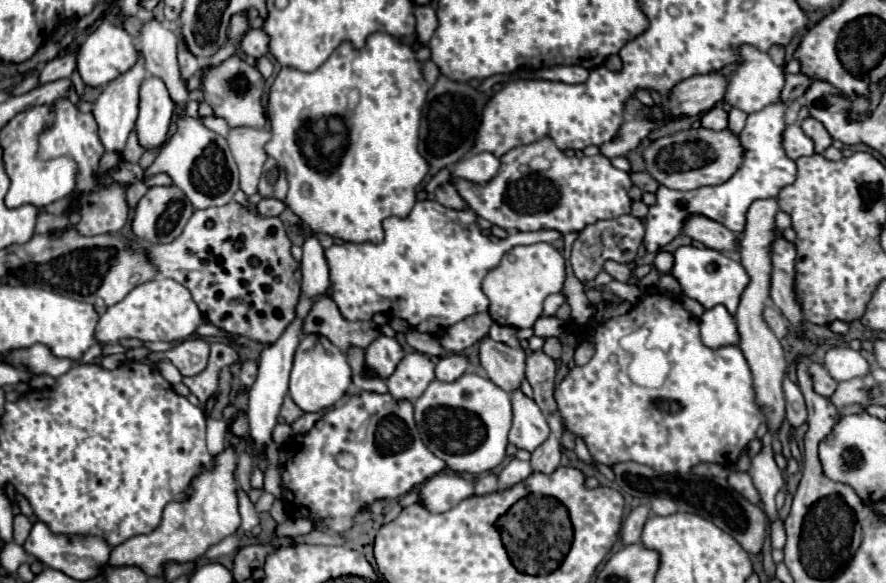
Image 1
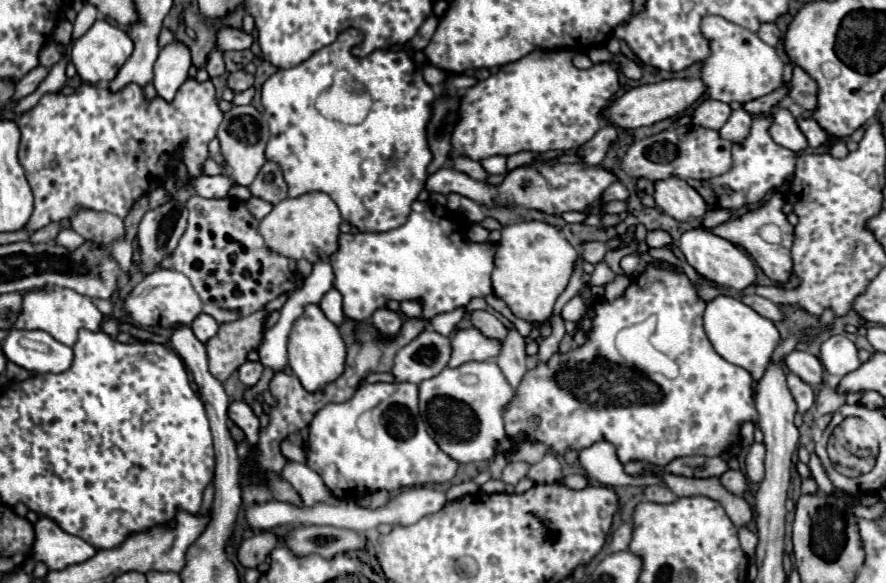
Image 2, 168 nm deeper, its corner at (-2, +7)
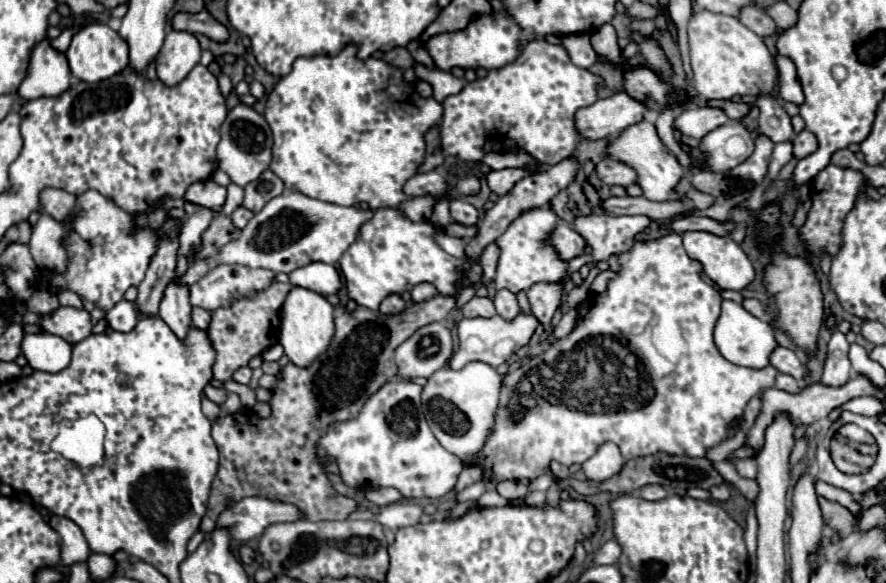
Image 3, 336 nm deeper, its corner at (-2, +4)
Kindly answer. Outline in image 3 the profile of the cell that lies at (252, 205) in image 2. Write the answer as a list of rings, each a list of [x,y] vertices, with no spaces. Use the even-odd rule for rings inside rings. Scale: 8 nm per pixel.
[[[240,206],[240,208],[236,208],[236,210],[232,212],[232,222],[234,222],[238,228],[244,228],[252,216],[254,216],[254,214],[252,214],[248,208]]]

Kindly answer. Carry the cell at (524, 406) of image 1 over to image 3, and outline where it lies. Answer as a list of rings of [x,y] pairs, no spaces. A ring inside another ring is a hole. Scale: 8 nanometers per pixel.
[[[500,290],[500,292],[496,292],[494,306],[496,306],[498,316],[502,316],[502,318],[508,320],[508,322],[512,322],[512,320],[520,314],[518,300],[516,300],[516,296],[512,296],[512,292],[508,292],[508,290]]]

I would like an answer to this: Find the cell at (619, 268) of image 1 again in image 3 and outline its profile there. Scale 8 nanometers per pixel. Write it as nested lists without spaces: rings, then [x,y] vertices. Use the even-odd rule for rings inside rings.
[[[568,224],[556,226],[556,232],[552,232],[552,244],[554,244],[556,252],[560,252],[560,256],[564,256],[564,260],[572,260],[572,258],[584,254],[584,248],[586,248],[586,240]]]

